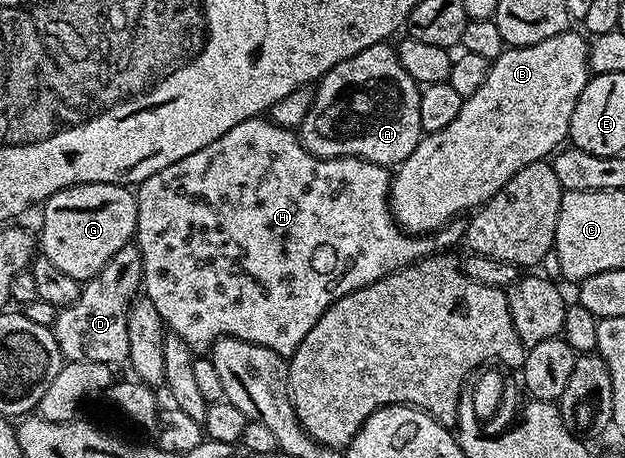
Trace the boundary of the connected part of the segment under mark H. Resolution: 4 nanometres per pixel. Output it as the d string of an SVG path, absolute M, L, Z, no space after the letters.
M268 116L252 117L227 131L227 135L219 135L215 143L207 143L203 151L195 151L195 155L187 155L187 159L179 159L179 163L171 163L171 167L163 167L151 179L136 186L137 199L137 232L135 244L141 248L145 279L143 293L155 303L155 311L165 321L166 330L173 332L194 351L212 350L214 341L222 337L243 339L247 343L255 343L259 347L267 347L288 358L297 350L299 343L307 339L307 331L319 323L319 319L343 295L351 295L387 275L400 269L406 269L416 261L432 257L438 253L452 250L452 245L461 245L466 222L454 219L444 229L436 230L432 235L410 235L404 232L393 218L393 210L389 208L389 186L391 173L386 166L376 165L360 157L317 157L305 149L300 136L292 129L279 127Z

